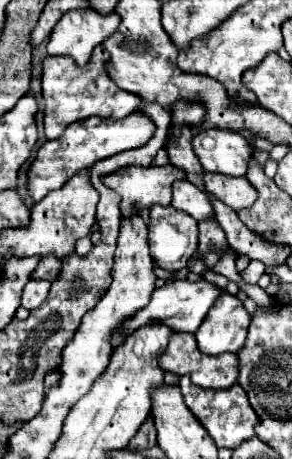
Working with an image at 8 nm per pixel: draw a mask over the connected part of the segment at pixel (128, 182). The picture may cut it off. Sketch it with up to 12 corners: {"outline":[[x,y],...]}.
{"outline":[[174,165],[124,167],[102,183],[122,199],[122,217],[170,205]]}

